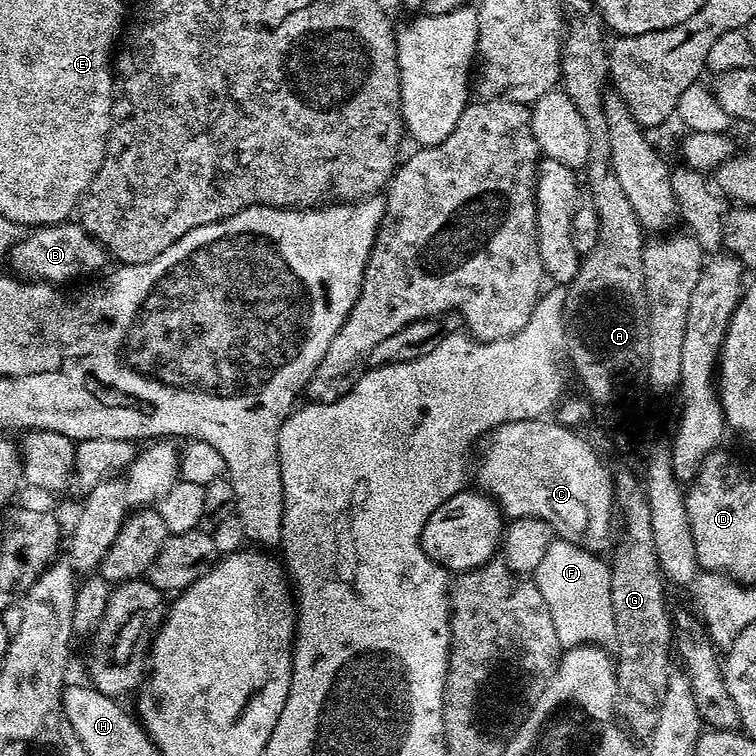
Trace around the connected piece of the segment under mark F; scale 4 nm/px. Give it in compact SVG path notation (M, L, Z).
M556 538L542 554L534 573L534 583L542 594L554 622L556 637L564 646L578 644L603 645L604 639L615 634L614 618L611 616L611 578L609 565L604 564L595 552L587 552L570 542Z

